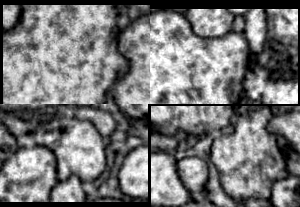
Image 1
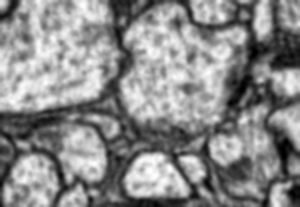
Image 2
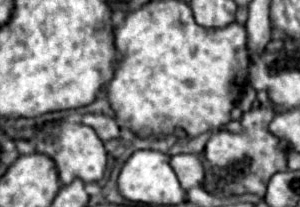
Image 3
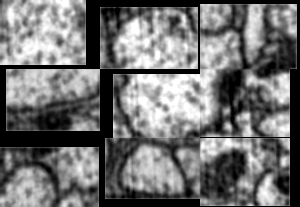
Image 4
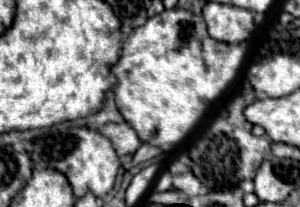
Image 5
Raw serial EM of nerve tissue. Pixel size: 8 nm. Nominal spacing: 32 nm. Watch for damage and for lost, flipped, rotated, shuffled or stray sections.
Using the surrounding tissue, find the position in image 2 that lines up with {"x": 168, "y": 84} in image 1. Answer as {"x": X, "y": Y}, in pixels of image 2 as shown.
{"x": 169, "y": 79}

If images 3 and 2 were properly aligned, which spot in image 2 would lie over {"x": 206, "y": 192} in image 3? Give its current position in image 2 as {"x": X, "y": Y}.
{"x": 212, "y": 190}

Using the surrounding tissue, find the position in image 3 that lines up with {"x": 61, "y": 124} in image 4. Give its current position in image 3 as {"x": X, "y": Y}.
{"x": 56, "y": 132}

